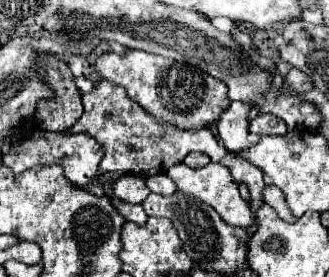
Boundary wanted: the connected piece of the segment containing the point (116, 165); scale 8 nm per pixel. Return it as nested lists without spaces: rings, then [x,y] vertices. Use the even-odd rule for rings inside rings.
[[[98,81],[94,91],[82,93],[82,103],[84,103],[84,113],[82,117],[74,123],[72,129],[66,129],[64,133],[86,133],[94,137],[102,151],[104,159],[100,161],[100,171],[124,171],[124,173],[134,173],[142,177],[150,177],[156,173],[166,172],[172,165],[180,163],[190,151],[200,151],[206,153],[214,163],[220,163],[230,169],[234,181],[238,185],[246,185],[252,195],[252,209],[258,209],[262,205],[262,189],[264,189],[264,173],[250,165],[248,161],[236,157],[234,153],[226,151],[220,147],[220,143],[214,139],[210,129],[198,129],[198,131],[178,131],[178,129],[164,129],[154,117],[144,113],[144,109],[132,101],[124,89],[114,85],[112,81]]]

